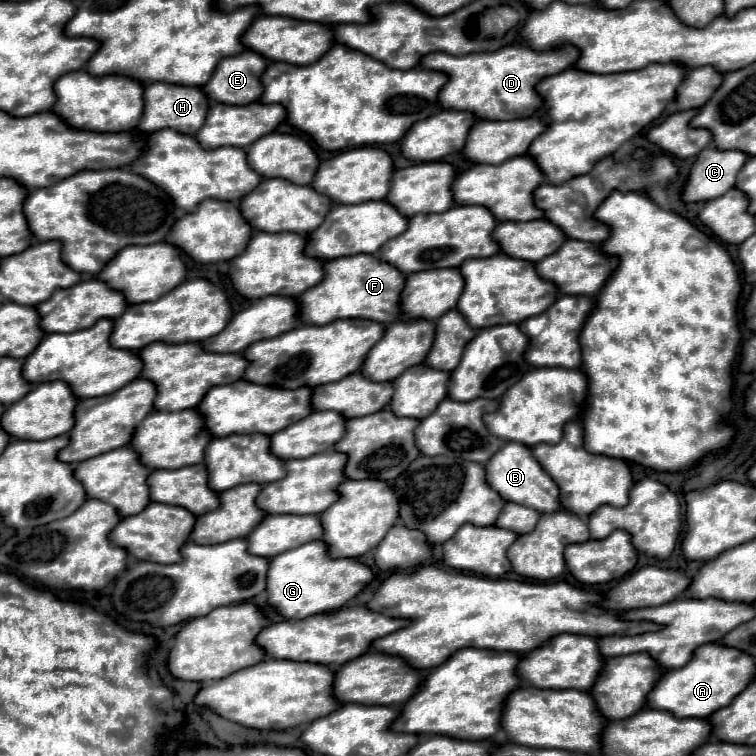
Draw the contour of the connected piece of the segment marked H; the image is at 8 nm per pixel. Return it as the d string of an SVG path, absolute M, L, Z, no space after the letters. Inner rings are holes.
M153 83L147 85L143 91L143 117L137 125L139 133L153 133L159 129L175 129L177 133L185 135L195 135L201 125L205 123L207 109L209 109L209 99L201 93L199 87L183 87L183 85L169 85L169 83Z

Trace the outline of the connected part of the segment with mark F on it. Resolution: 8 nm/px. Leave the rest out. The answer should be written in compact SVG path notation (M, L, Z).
M353 255L323 263L325 277L297 297L299 323L327 325L337 319L371 319L377 323L393 323L399 317L399 295L405 285L405 275L391 265L385 265L373 255Z

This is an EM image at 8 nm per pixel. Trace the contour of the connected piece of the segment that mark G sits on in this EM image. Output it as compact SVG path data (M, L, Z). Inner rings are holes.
M311 541L269 559L265 593L267 603L283 619L299 621L317 613L339 609L349 599L353 599L371 579L373 573L369 567L355 559L333 559L325 553L325 545L321 545L321 541Z

